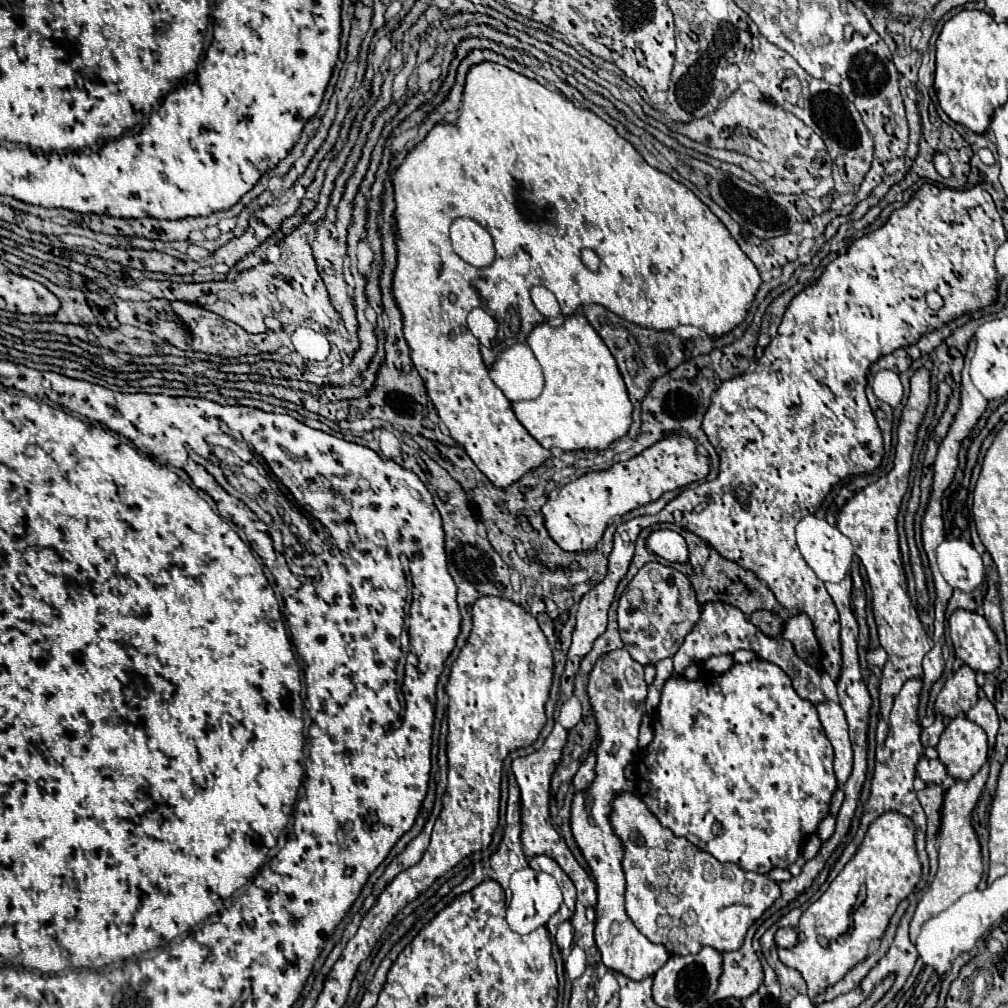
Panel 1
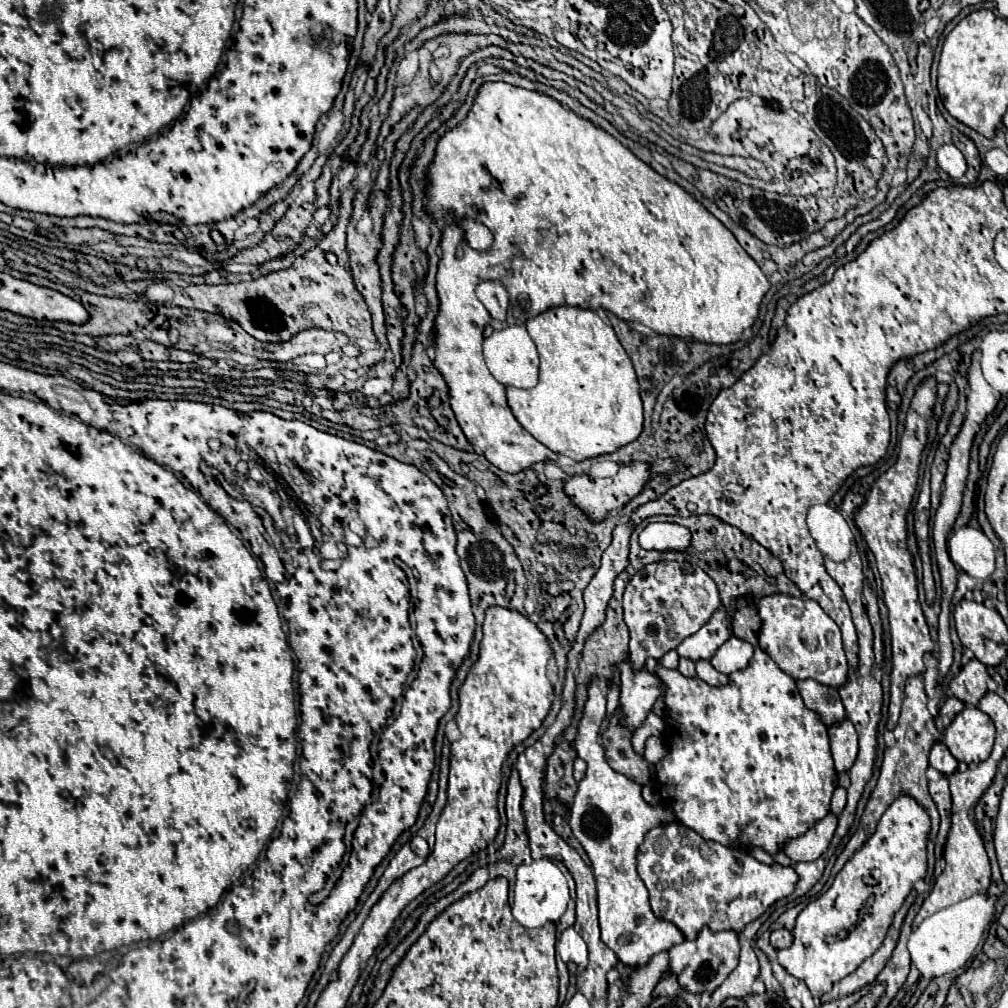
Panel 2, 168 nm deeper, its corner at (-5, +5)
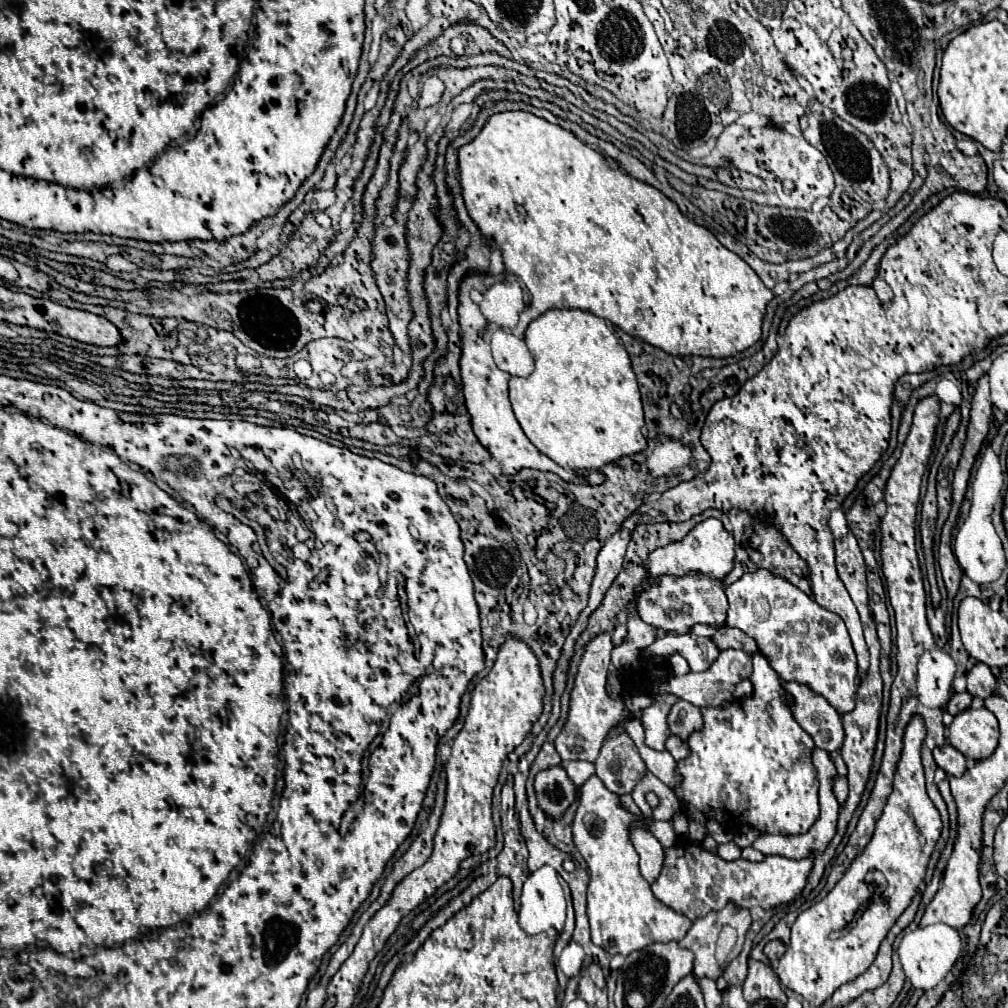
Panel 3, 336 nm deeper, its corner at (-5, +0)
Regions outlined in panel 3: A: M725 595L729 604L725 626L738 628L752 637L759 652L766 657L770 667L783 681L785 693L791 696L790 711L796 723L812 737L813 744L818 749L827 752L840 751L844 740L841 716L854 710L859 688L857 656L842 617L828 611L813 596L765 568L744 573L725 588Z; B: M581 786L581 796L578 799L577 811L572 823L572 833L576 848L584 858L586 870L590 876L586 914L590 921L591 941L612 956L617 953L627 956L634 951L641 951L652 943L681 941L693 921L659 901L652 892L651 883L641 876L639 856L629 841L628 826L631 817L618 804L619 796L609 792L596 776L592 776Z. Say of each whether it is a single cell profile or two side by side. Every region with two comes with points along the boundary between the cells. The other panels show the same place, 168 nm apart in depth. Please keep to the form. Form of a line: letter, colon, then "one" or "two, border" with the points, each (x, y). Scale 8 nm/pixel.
A: two, border (784, 683), (789, 680), (802, 683), (814, 694), (820, 695), (840, 716)
B: one

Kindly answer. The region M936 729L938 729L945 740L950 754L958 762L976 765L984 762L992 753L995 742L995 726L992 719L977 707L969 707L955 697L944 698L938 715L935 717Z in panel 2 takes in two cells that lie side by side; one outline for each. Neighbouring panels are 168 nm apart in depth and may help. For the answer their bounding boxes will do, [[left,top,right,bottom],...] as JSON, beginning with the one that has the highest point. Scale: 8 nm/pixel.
[[935,697,965,734],[942,705,995,765]]

